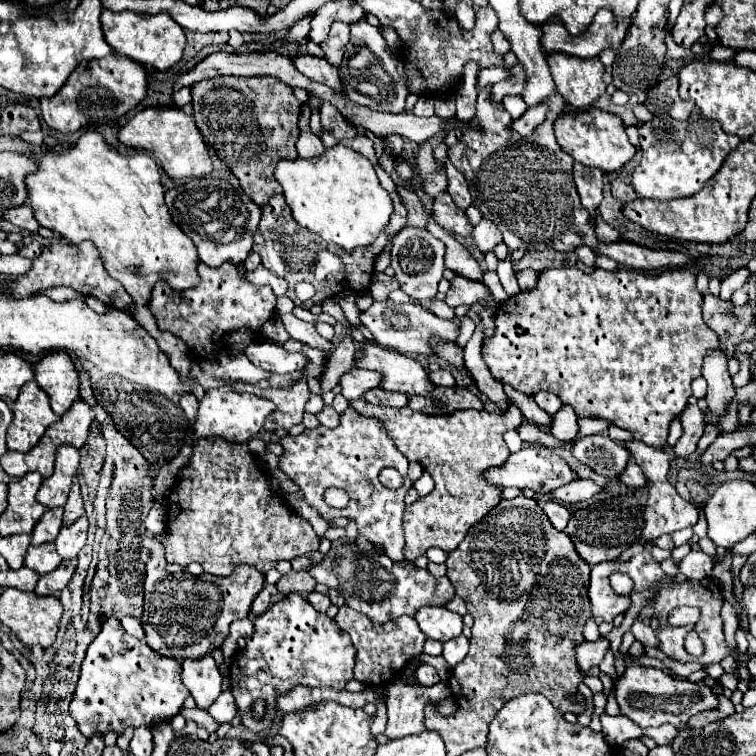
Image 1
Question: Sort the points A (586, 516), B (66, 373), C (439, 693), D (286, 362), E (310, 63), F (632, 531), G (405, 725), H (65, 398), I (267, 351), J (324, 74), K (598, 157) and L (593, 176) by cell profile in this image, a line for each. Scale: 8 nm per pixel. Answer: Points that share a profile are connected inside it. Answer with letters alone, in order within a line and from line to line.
A F
B H
C G
D I
E J
K
L

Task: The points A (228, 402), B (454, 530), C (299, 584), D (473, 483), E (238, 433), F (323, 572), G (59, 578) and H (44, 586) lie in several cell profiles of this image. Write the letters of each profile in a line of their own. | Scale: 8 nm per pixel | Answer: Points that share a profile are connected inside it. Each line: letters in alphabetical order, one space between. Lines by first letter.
A E
B D
C
F
G H

